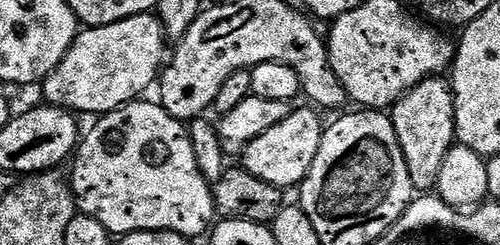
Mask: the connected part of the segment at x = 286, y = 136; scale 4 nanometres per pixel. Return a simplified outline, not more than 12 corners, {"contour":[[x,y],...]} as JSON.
{"contour":[[296,108],[246,146],[242,168],[284,191],[302,185],[325,121]]}

